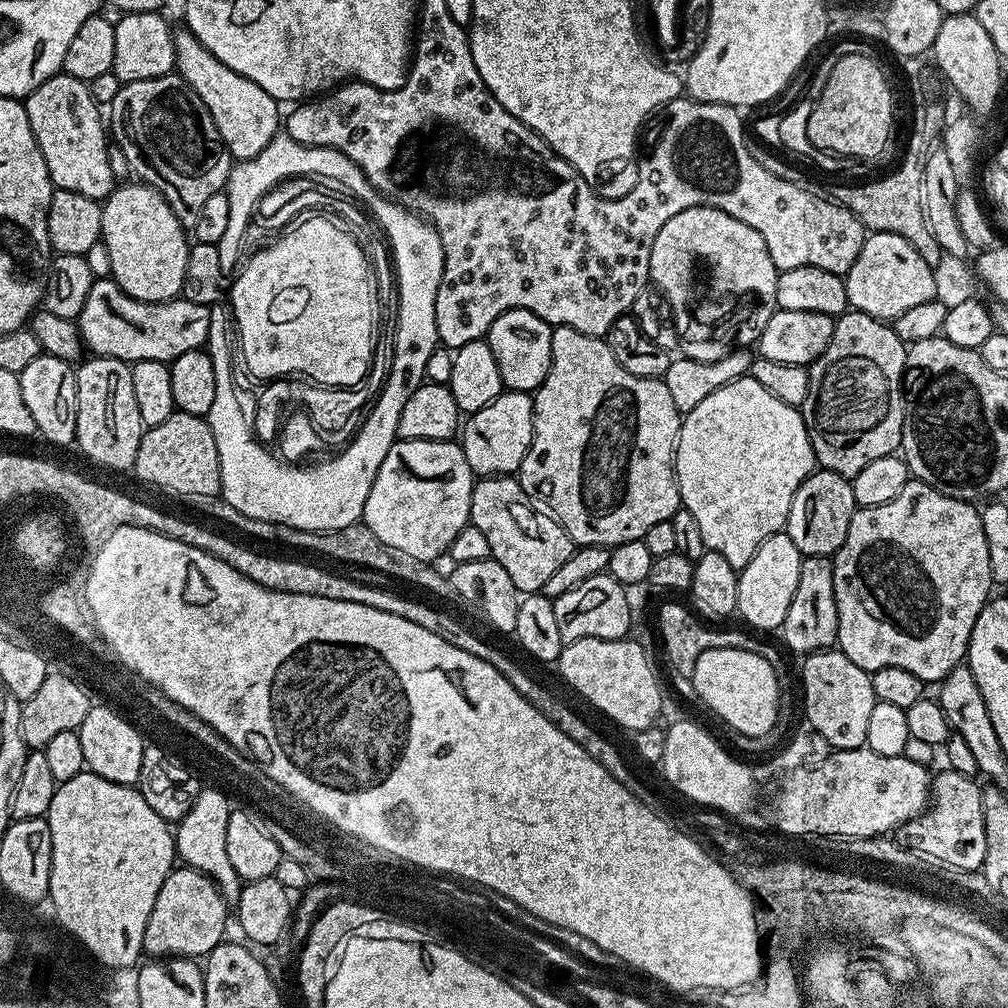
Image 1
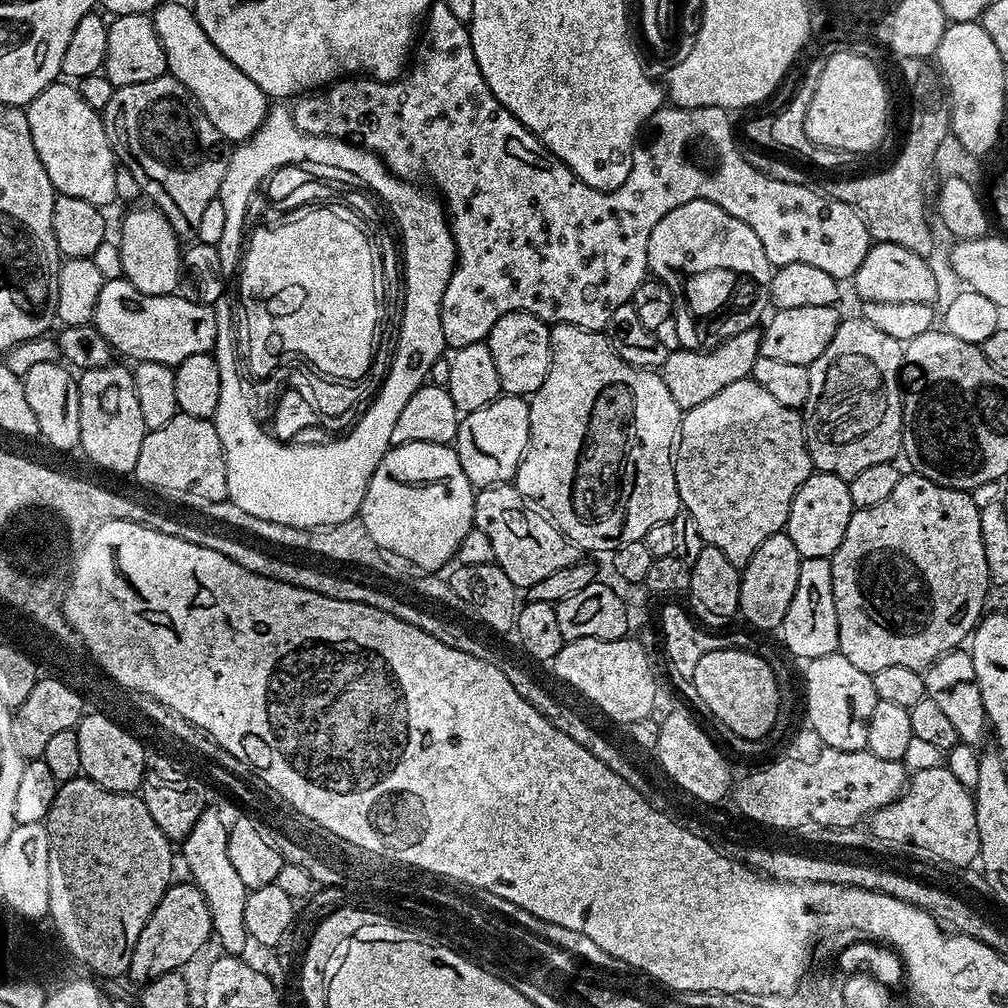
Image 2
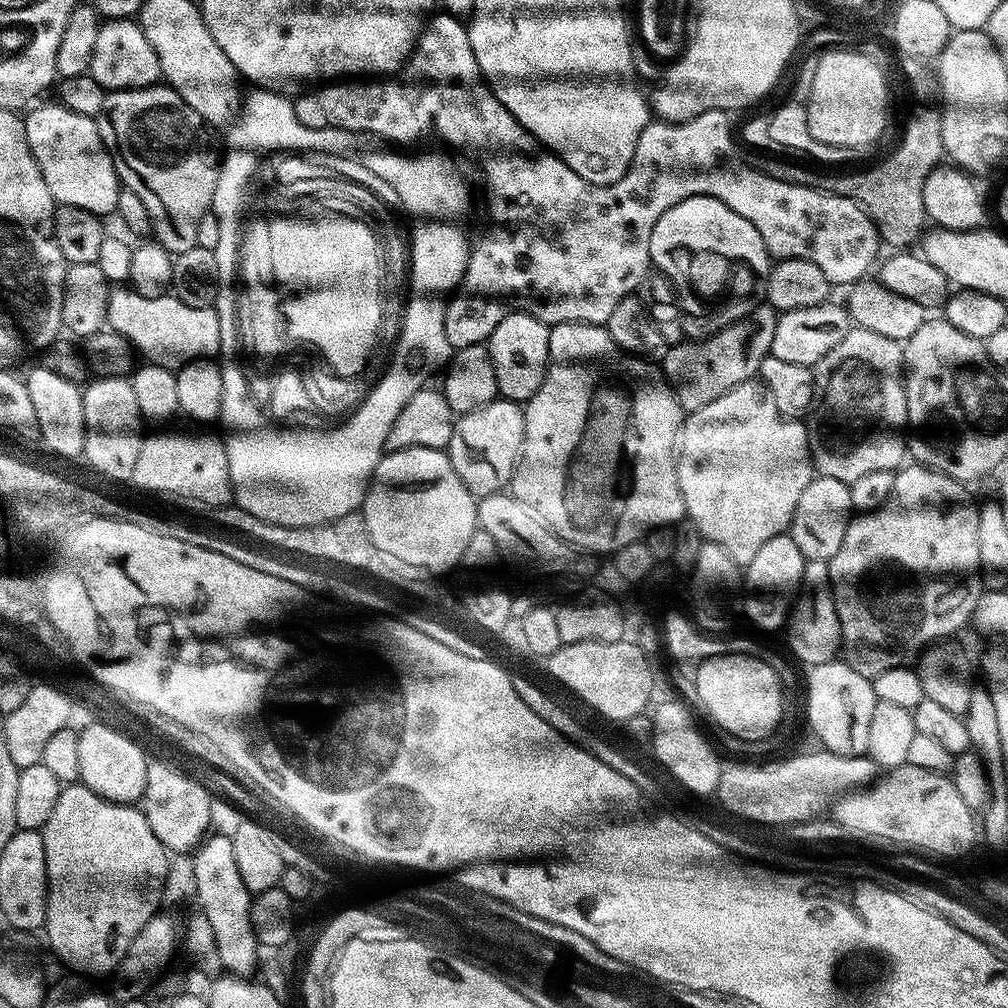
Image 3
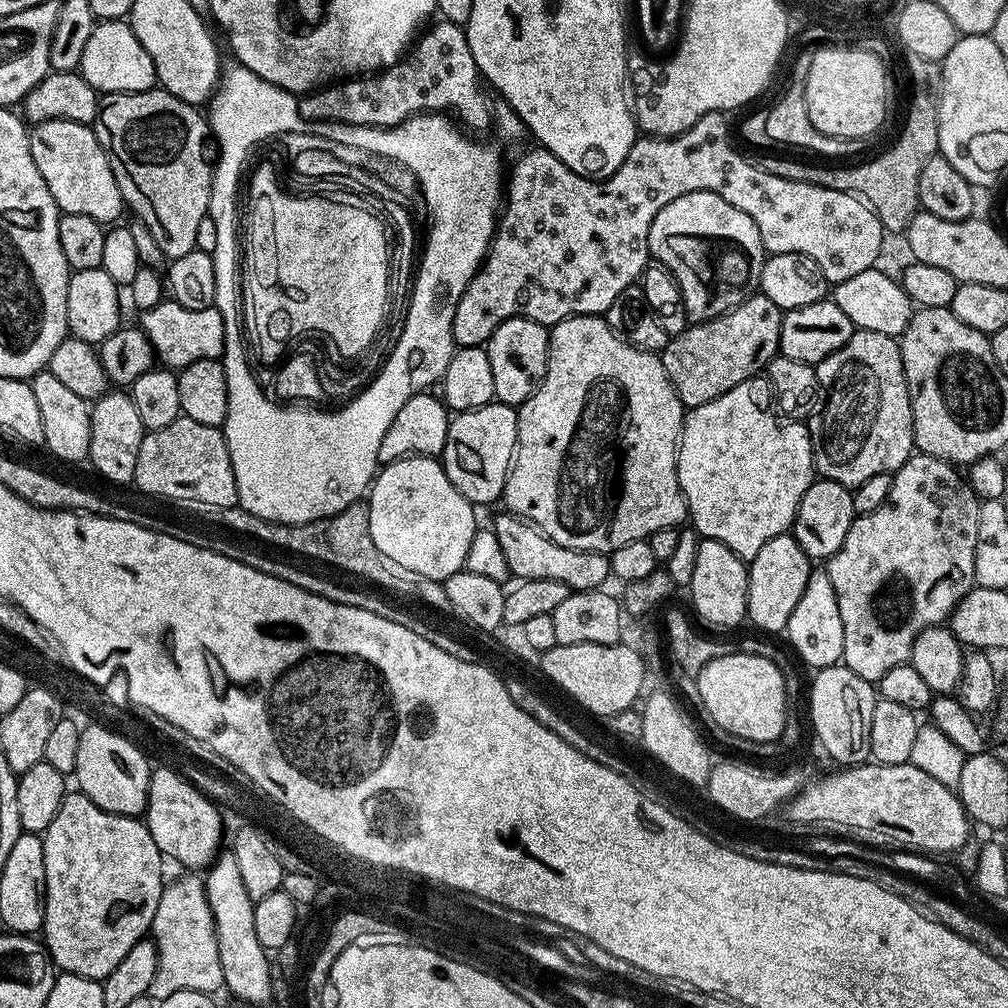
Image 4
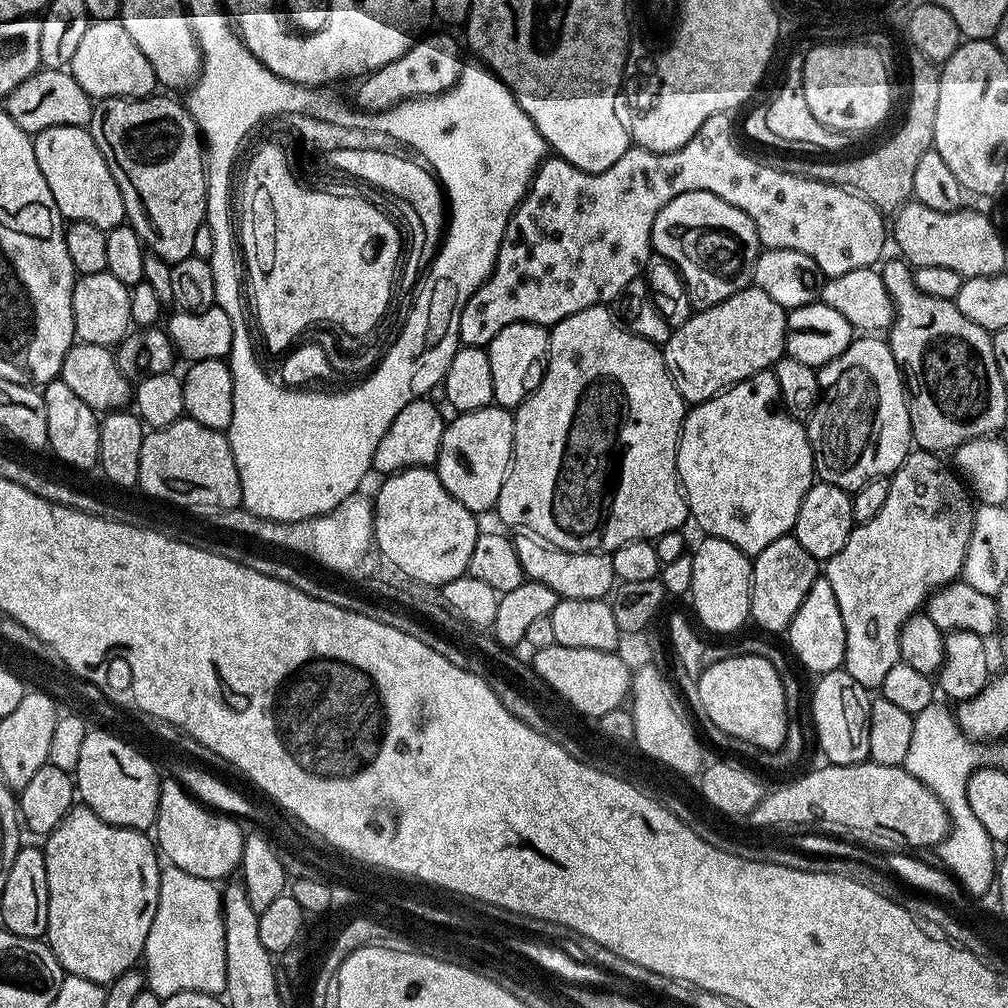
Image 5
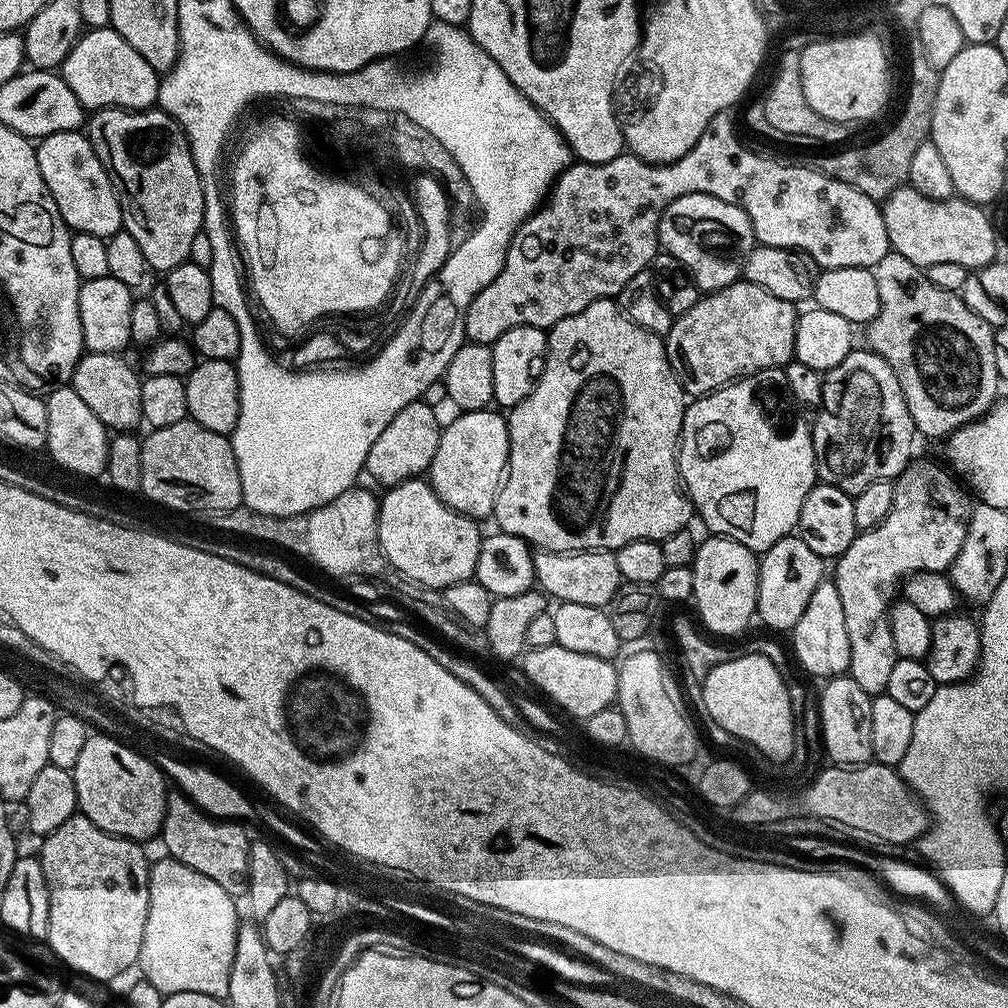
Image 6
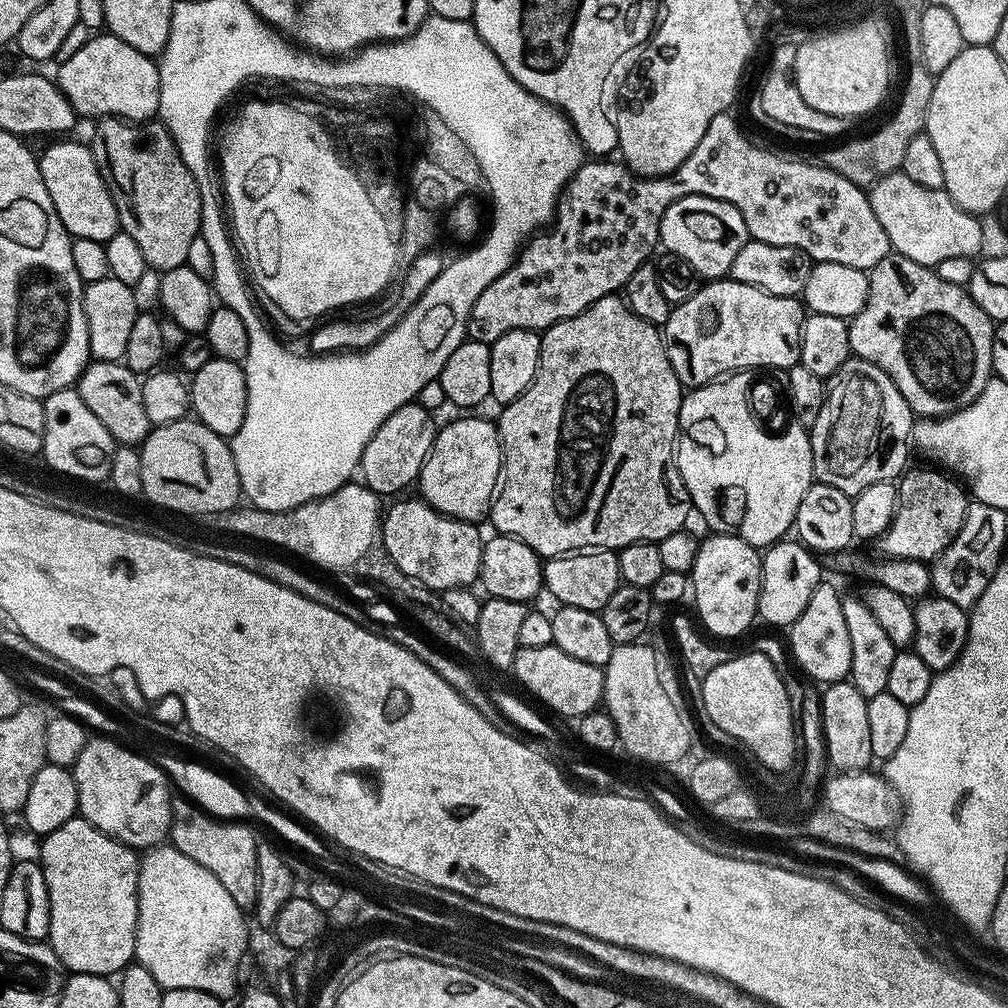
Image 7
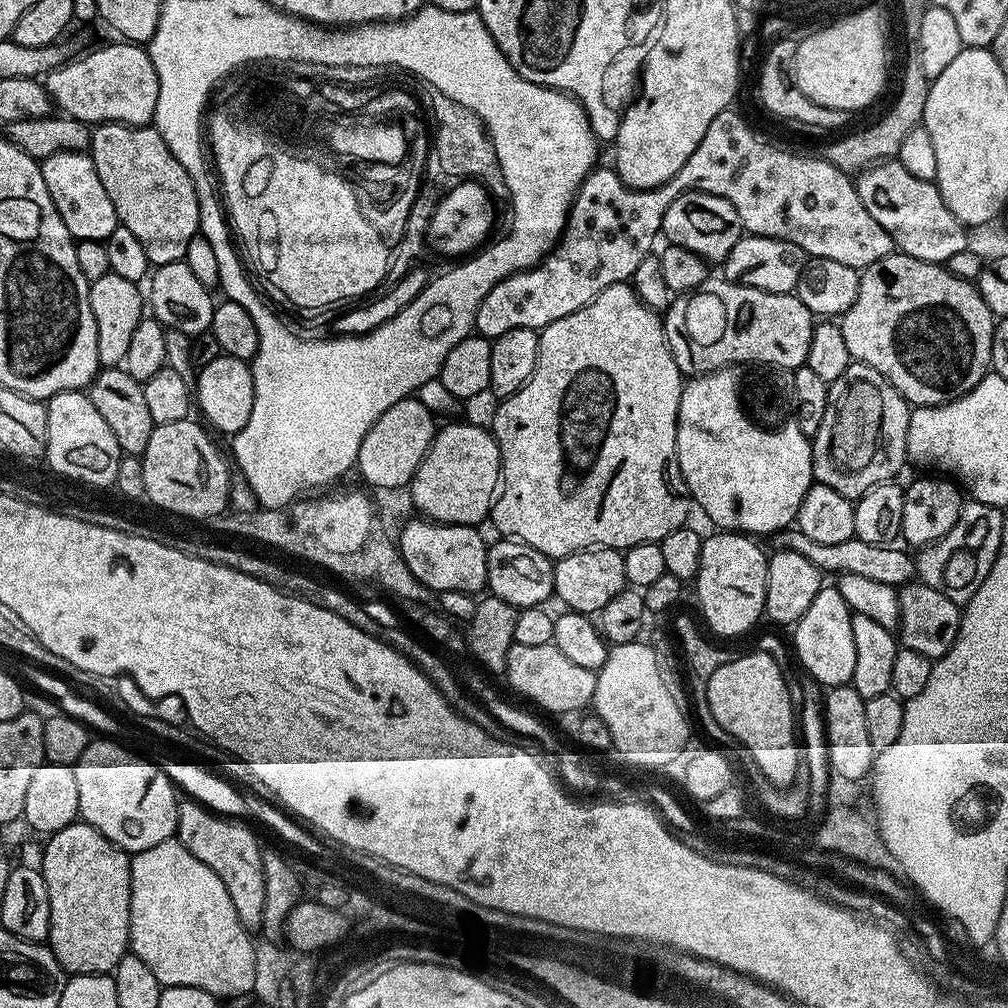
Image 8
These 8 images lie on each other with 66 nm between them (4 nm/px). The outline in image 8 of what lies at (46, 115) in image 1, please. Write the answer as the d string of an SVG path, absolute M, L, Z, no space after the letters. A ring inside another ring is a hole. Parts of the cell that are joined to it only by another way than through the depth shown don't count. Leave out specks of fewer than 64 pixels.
M87 151L50 154L40 164L40 169L46 190L50 190L50 198L54 198L54 206L73 240L108 241L118 221L114 202L110 202L110 194L106 194L106 186L102 186L102 178L98 178L91 155Z

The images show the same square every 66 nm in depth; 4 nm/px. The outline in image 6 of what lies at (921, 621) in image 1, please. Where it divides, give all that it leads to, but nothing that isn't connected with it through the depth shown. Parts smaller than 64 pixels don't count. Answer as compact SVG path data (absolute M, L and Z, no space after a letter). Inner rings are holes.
M919 458L909 460L894 481L890 514L886 514L878 526L863 529L835 561L834 583L838 598L842 598L842 614L846 614L846 634L850 634L847 675L858 682L869 698L886 693L890 670L894 670L898 658L888 614L890 605L897 599L902 578L916 572L947 573L966 538L969 493L965 485L941 464Z

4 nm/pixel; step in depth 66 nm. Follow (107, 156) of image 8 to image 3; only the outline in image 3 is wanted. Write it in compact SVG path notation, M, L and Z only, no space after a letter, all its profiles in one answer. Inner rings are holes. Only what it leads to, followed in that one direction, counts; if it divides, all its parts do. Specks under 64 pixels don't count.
M151 84L145 88L118 88L109 91L98 117L102 142L112 155L121 185L133 188L146 205L152 219L155 239L170 254L179 254L196 247L198 222L202 214L212 211L214 190L222 163L222 148L216 145L217 133L204 121L202 114L186 106L182 98L167 84Z

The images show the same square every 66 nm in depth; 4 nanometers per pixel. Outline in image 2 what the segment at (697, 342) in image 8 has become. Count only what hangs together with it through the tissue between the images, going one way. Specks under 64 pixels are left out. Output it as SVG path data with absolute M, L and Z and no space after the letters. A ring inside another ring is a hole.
M759 327L747 328L712 348L697 350L679 347L669 351L666 362L658 371L660 377L666 382L670 395L674 397L674 402L678 402L682 410L702 406L706 398L714 398L714 394L730 386L730 382L749 379L754 362L761 356L761 335Z

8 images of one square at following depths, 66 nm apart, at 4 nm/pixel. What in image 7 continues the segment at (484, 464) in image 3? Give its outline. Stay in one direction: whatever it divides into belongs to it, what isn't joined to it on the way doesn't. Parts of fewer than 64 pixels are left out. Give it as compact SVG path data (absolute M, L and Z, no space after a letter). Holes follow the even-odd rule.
M464 414L461 420L452 420L444 429L437 431L436 441L432 444L432 450L428 453L426 462L422 466L420 475L418 477L418 489L420 488L419 495L425 500L428 505L434 510L438 510L443 516L449 516L455 520L467 520L469 522L480 522L480 519L487 517L492 510L492 501L498 491L498 485L502 479L502 465L504 462L504 449L500 447L500 429L495 423L492 424L488 420L483 420L482 417L476 416L480 414Z

